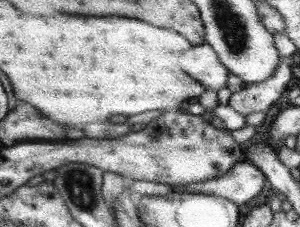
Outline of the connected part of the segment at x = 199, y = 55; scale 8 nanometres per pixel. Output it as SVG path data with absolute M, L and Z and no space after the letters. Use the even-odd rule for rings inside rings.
M207 42L183 54L181 62L183 71L203 83L208 90L219 93L222 89L227 89L229 69L221 63L215 49Z

